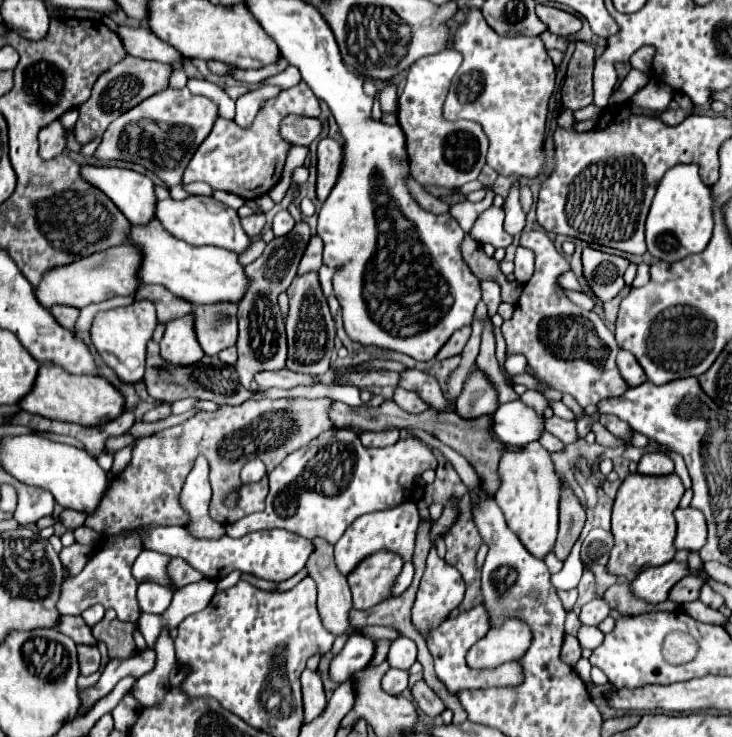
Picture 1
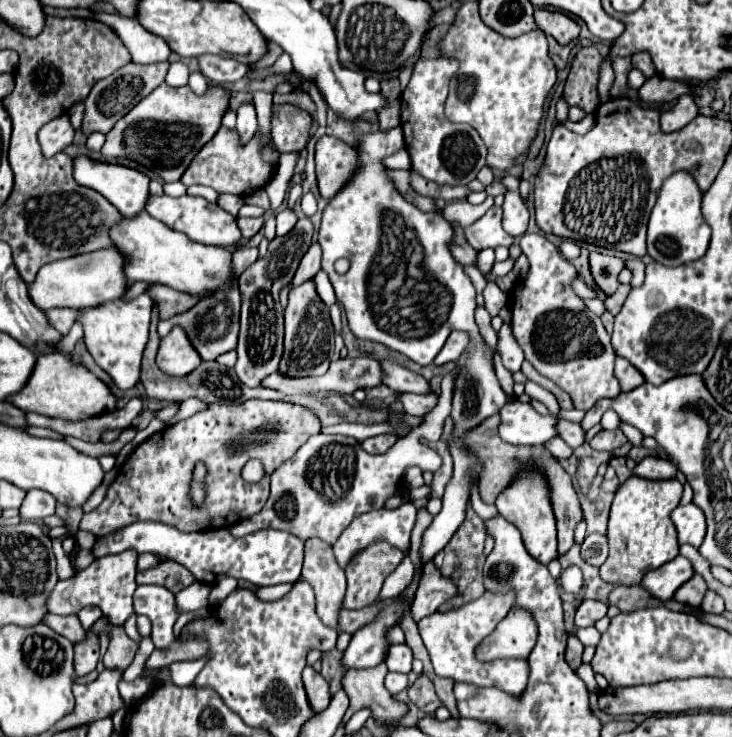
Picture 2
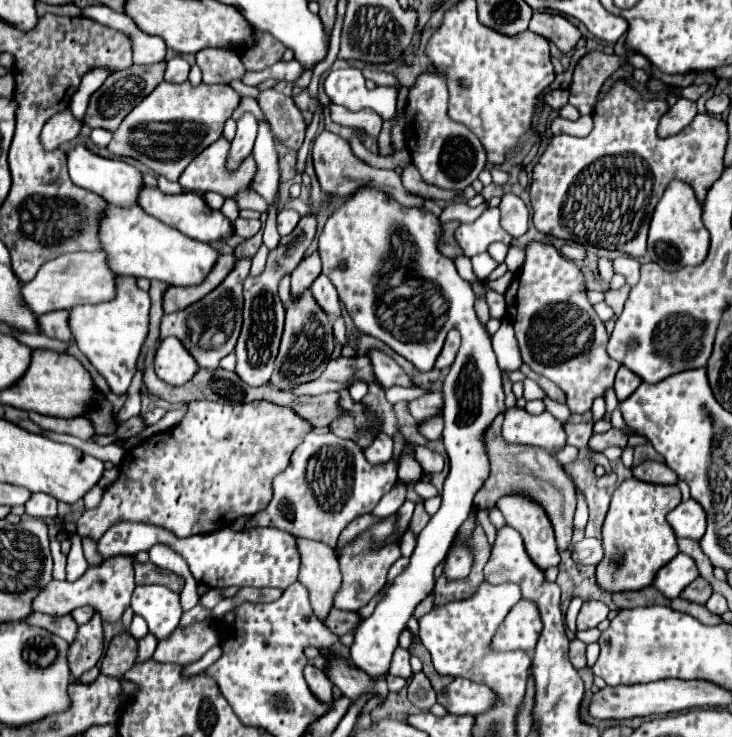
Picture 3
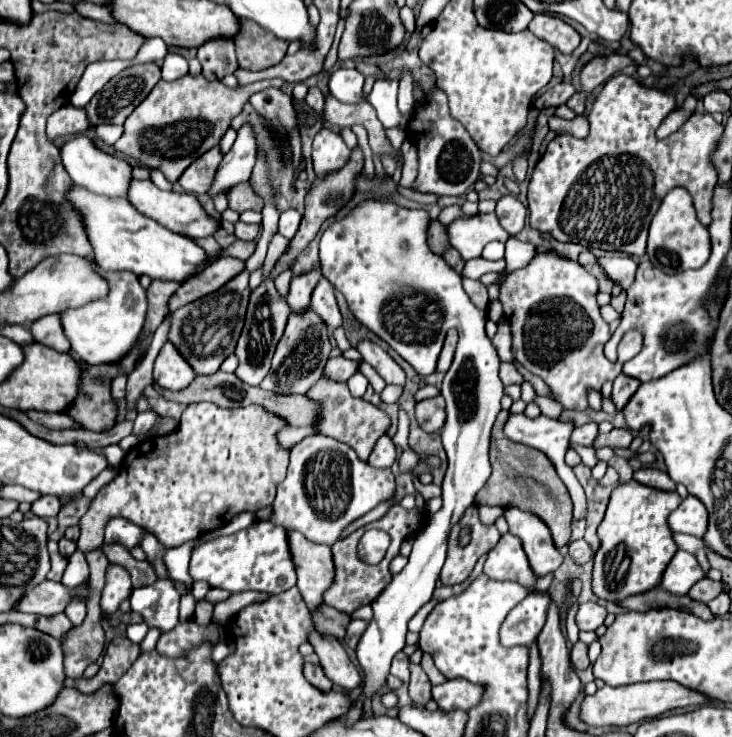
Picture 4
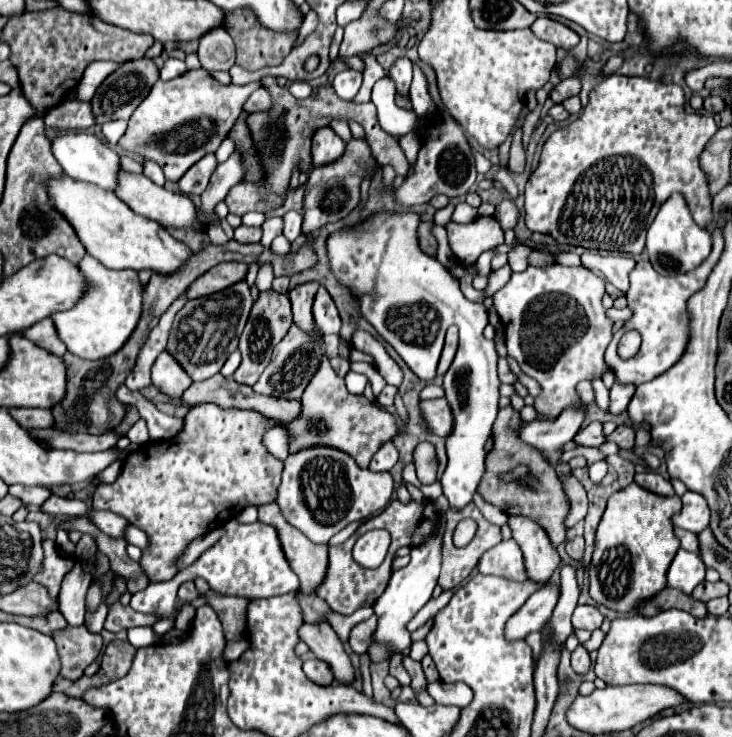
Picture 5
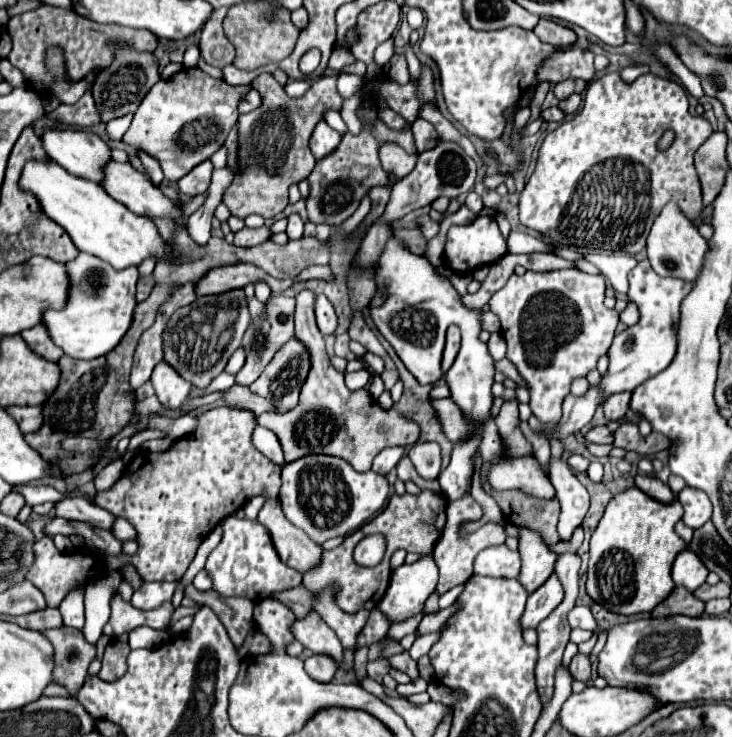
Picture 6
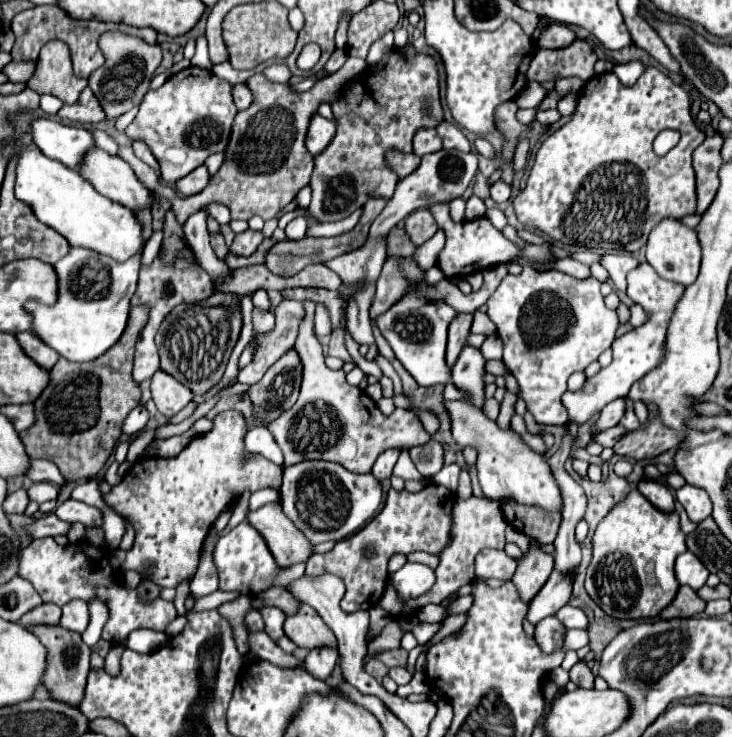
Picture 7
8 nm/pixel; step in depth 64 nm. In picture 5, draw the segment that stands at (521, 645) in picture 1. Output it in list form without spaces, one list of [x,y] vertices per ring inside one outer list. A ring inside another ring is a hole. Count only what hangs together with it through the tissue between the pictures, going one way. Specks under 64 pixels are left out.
[[[546,584],[542,590],[536,590],[512,618],[506,622],[504,636],[506,640],[524,640],[532,632],[540,632],[544,624],[550,620],[552,610],[558,602],[558,588],[554,584]]]

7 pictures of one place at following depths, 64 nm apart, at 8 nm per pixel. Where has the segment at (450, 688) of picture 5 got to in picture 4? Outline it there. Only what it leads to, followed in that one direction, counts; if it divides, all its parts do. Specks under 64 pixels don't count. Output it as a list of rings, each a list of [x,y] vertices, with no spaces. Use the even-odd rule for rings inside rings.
[[[454,678],[454,680],[448,680],[448,682],[432,688],[432,698],[446,712],[450,712],[450,710],[468,712],[480,704],[482,694],[484,694],[482,686],[470,684],[464,678]]]

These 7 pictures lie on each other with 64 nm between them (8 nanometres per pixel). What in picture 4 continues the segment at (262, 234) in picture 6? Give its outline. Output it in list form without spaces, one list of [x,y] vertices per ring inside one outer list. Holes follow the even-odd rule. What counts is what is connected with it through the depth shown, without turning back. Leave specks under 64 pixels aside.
[[[236,222],[236,238],[240,240],[254,240],[260,232],[260,226],[258,224],[246,224],[246,222]]]

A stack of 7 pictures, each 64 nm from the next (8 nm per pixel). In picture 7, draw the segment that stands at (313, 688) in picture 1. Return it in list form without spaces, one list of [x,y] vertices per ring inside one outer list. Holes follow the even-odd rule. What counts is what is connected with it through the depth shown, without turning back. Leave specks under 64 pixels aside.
[[[316,648],[316,652],[310,652],[304,660],[306,672],[310,672],[318,680],[326,680],[334,666],[338,662],[338,650],[332,652],[332,648]]]

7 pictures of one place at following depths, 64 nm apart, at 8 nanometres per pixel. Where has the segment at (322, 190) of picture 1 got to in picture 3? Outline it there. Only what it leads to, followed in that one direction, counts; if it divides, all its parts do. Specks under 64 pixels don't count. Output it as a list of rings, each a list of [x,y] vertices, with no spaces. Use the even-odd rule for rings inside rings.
[[[322,132],[316,136],[314,146],[312,146],[312,156],[314,156],[314,168],[316,168],[316,176],[318,182],[322,186],[322,192],[336,196],[336,198],[346,198],[350,196],[356,188],[364,186],[364,184],[372,184],[372,186],[380,186],[380,190],[386,190],[388,194],[392,194],[400,204],[404,206],[416,206],[416,208],[424,208],[424,198],[410,194],[404,186],[402,186],[402,176],[394,170],[378,170],[368,166],[366,162],[362,162],[350,148],[350,144],[346,140],[342,140],[336,134],[330,132]]]

